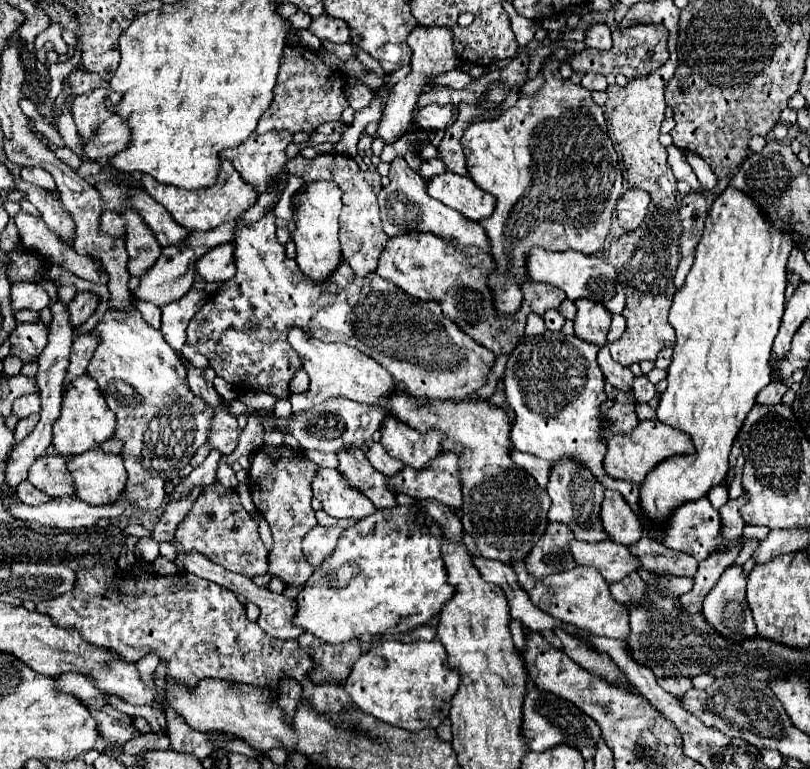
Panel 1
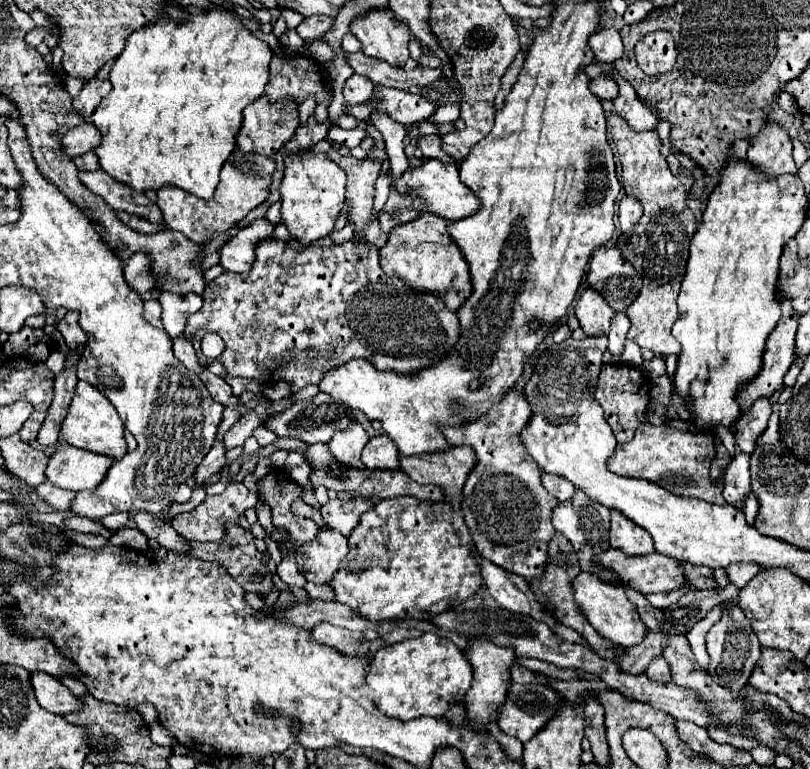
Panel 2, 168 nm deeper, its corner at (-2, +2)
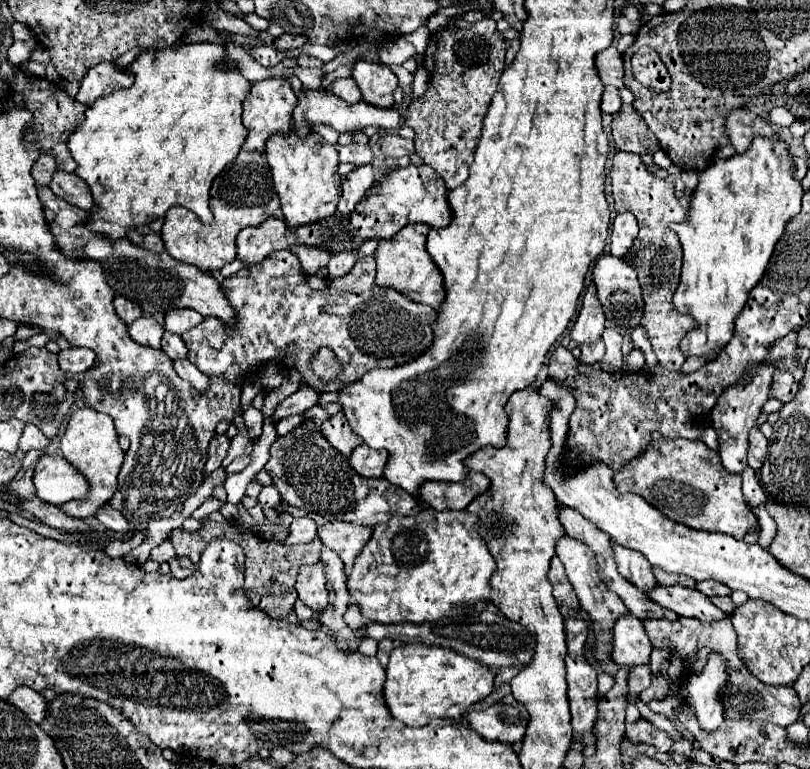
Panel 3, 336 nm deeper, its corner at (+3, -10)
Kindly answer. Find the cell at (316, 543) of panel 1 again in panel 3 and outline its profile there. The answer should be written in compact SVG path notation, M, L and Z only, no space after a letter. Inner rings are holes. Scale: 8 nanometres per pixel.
M316 563L316 567L302 567L294 587L298 591L298 599L304 601L312 611L322 613L328 607L328 591L326 577L322 575L322 563Z

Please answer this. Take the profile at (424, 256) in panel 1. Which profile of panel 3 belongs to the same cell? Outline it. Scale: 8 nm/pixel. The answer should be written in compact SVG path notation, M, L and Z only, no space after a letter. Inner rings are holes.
M416 223L416 225L406 225L402 227L392 239L380 241L378 249L374 253L376 259L376 283L380 287L392 287L404 295L420 295L420 303L430 305L432 309L440 307L440 301L444 299L446 291L442 287L442 273L438 271L438 267L432 263L430 255L426 253L426 235L428 235L430 227L424 223Z

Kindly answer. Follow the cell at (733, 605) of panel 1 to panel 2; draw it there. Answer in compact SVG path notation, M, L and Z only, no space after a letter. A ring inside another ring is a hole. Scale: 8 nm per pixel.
M731 605L721 611L721 619L707 633L707 653L711 655L709 675L719 685L723 685L731 691L739 691L749 681L749 677L761 657L761 643L753 635L751 623L739 605Z

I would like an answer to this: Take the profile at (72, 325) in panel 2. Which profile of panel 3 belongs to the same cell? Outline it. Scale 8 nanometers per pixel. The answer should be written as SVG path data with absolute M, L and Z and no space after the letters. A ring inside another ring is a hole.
M70 347L70 349L58 353L58 363L60 363L62 371L70 373L70 375L88 371L94 365L94 359L96 359L94 351L80 349L80 347Z

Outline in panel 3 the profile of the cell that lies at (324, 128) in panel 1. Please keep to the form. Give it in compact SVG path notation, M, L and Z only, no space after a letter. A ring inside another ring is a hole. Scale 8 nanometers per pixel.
M350 143L350 145L338 145L338 153L340 153L340 161L342 163L352 163L352 165L370 165L372 163L372 149L368 145L358 145L358 143Z

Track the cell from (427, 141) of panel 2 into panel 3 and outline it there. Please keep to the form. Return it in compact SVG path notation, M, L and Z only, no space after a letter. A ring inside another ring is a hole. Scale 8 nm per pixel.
M384 133L384 135L380 135L378 145L380 145L380 149L384 151L384 155L390 155L390 157L394 157L394 159L398 159L398 157L402 157L402 155L412 155L412 153L414 153L414 143L412 143L412 139L402 139L402 137L394 135L394 133Z

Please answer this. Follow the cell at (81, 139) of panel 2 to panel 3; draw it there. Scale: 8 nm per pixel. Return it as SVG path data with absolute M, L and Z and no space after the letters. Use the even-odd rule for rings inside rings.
M42 153L38 157L38 161L34 163L32 167L32 177L34 177L34 183L36 185L48 185L50 183L50 177L52 173L58 169L54 157L50 153Z

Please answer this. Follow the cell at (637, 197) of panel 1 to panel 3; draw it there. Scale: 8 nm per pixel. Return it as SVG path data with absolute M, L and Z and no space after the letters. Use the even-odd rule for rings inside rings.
M618 213L614 217L614 223L612 223L612 235L610 235L610 253L614 257L624 257L634 239L638 235L638 225L636 225L636 219L630 215L630 213Z

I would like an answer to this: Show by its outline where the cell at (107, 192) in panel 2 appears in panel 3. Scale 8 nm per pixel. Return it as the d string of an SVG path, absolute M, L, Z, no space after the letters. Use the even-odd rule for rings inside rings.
M56 169L48 187L52 189L52 193L56 197L64 199L66 203L70 203L74 207L80 207L80 209L86 209L86 211L90 207L94 207L94 203L92 203L94 199L90 195L90 189L74 173L66 173L62 169Z

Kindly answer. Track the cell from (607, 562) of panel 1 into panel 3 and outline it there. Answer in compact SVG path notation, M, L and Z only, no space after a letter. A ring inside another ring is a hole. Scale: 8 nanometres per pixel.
M654 587L654 591L650 591L650 599L660 607L674 611L678 617L694 617L706 623L728 617L704 593L692 587Z

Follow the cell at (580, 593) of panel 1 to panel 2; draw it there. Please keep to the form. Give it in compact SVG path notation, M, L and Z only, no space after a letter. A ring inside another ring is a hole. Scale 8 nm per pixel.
M581 571L573 579L573 595L575 595L575 601L577 601L579 609L583 611L583 615L591 623L591 627L601 637L605 637L605 639L609 639L609 641L613 641L615 645L621 645L621 647L631 647L631 645L643 641L643 635L647 633L647 627L639 619L639 613L637 613L635 605L625 597L623 587L619 587L615 583L607 583L607 581L599 579L597 575L591 575L587 571Z

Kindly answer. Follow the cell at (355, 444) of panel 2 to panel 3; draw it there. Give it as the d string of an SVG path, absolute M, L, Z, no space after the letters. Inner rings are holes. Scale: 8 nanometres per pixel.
M338 411L336 415L332 415L322 423L322 433L326 435L326 439L330 439L334 449L338 449L342 455L348 455L348 457L352 449L362 443L362 439L358 439L358 435L354 435L354 431L350 429L348 419L344 417L342 411Z

